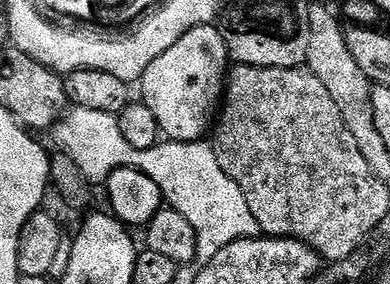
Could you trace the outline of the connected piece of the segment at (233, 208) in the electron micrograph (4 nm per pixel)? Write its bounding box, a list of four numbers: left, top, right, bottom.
[51,107,262,261]

